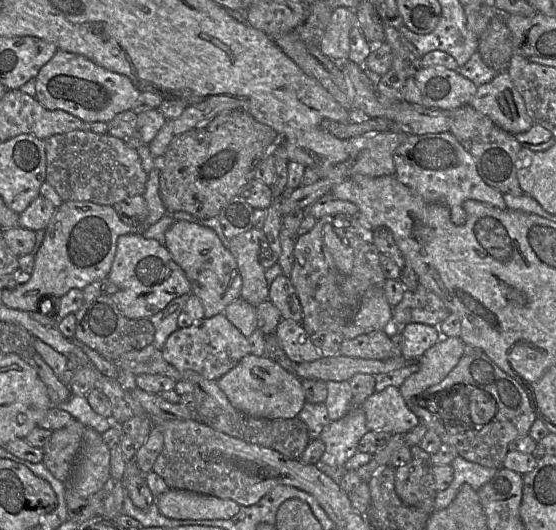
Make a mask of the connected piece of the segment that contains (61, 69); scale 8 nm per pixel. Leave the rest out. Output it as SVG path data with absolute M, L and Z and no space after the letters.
M57 50L35 77L35 98L47 110L63 110L86 122L108 123L118 113L132 110L141 93L123 74L107 70L83 55Z

